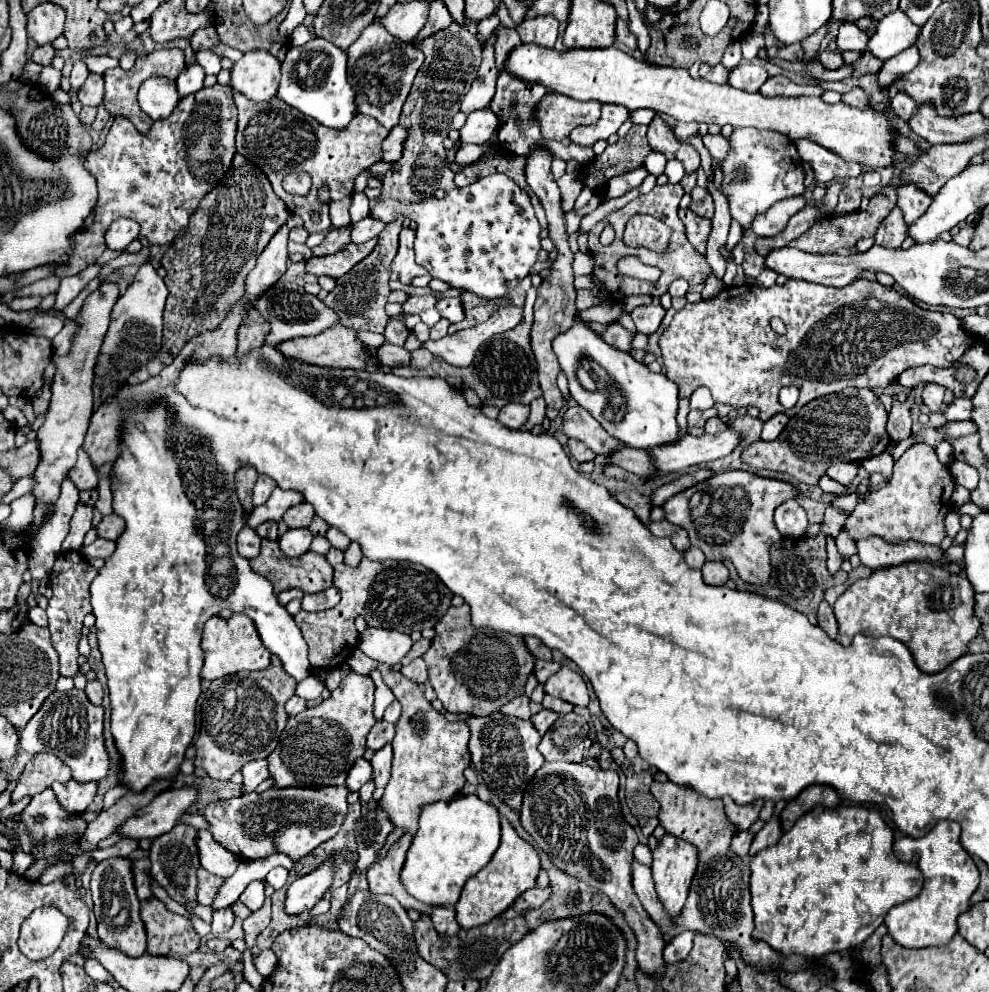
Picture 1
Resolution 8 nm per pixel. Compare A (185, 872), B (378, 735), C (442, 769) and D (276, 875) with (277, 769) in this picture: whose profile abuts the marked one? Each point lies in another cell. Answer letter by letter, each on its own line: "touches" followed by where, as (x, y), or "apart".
A: apart
B: touches (367, 735)
C: touches (360, 673)
D: apart

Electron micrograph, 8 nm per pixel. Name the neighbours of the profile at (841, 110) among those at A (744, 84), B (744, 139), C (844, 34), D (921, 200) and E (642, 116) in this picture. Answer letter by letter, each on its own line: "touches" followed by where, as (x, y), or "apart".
A: touches (740, 89)
B: touches (768, 130)
C: apart
D: apart
E: touches (646, 108)

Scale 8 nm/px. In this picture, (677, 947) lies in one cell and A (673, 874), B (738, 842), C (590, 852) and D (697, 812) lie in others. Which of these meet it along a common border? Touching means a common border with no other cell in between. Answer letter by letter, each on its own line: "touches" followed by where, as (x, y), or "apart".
A: apart
B: apart
C: touches (662, 953)
D: touches (680, 933)

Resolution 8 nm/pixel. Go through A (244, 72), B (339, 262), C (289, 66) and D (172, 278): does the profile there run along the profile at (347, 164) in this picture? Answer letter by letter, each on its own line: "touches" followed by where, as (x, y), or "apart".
A: touches (251, 98)
B: apart
C: touches (315, 118)
D: touches (266, 178)

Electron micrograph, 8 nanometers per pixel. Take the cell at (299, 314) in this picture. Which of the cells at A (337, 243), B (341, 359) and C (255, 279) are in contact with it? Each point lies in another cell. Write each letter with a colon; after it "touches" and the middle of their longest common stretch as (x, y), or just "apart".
A: apart
B: touches (307, 336)
C: touches (265, 290)

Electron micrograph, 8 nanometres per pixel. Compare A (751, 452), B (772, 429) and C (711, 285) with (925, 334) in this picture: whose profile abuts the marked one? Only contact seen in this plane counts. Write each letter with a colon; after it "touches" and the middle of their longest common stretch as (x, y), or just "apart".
A: touches (812, 400)
B: touches (778, 413)
C: touches (714, 296)

